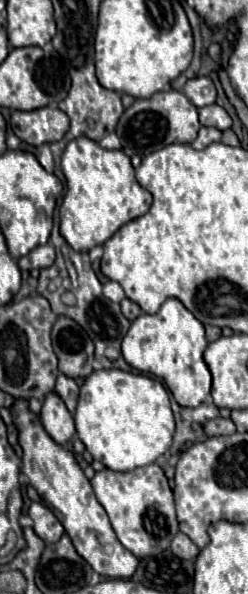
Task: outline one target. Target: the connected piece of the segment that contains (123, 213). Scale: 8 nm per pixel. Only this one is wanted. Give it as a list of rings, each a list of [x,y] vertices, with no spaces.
[[[76,138],[66,146],[66,154],[62,154],[62,172],[66,176],[66,196],[60,206],[60,234],[76,252],[88,252],[104,244],[124,224],[146,214],[152,204],[152,194],[138,184],[130,158],[122,150],[104,150],[90,138]]]

